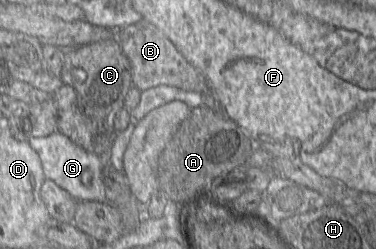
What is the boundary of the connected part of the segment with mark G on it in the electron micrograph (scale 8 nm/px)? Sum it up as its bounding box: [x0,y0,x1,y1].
[29,131,107,202]

